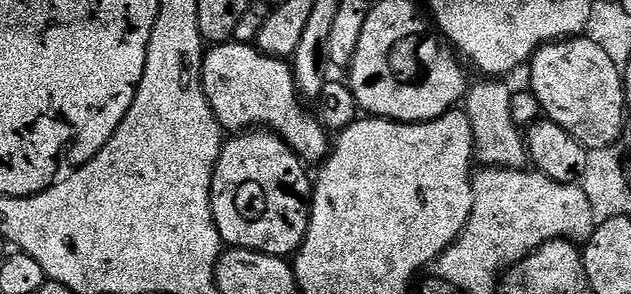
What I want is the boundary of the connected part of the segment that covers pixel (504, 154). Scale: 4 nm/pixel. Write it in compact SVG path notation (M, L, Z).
M483 80L481 84L474 83L470 90L466 93L466 99L463 104L463 110L468 114L468 120L471 122L471 128L473 130L474 138L474 153L478 163L484 167L495 167L495 168L522 168L528 163L528 145L522 132L522 129L518 128L514 122L514 118L511 116L511 98L513 97L512 87L505 85L504 81L501 80Z

